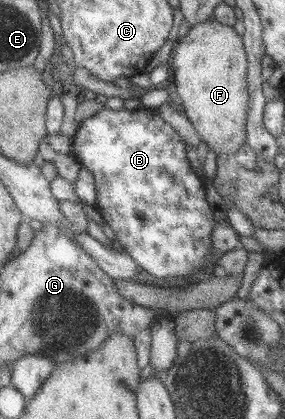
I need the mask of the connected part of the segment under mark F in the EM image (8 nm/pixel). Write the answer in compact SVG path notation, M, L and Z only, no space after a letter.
M206 20L190 26L170 53L170 83L174 86L185 116L216 155L236 155L238 146L246 139L246 110L248 110L247 57L242 38L232 26L216 20Z

